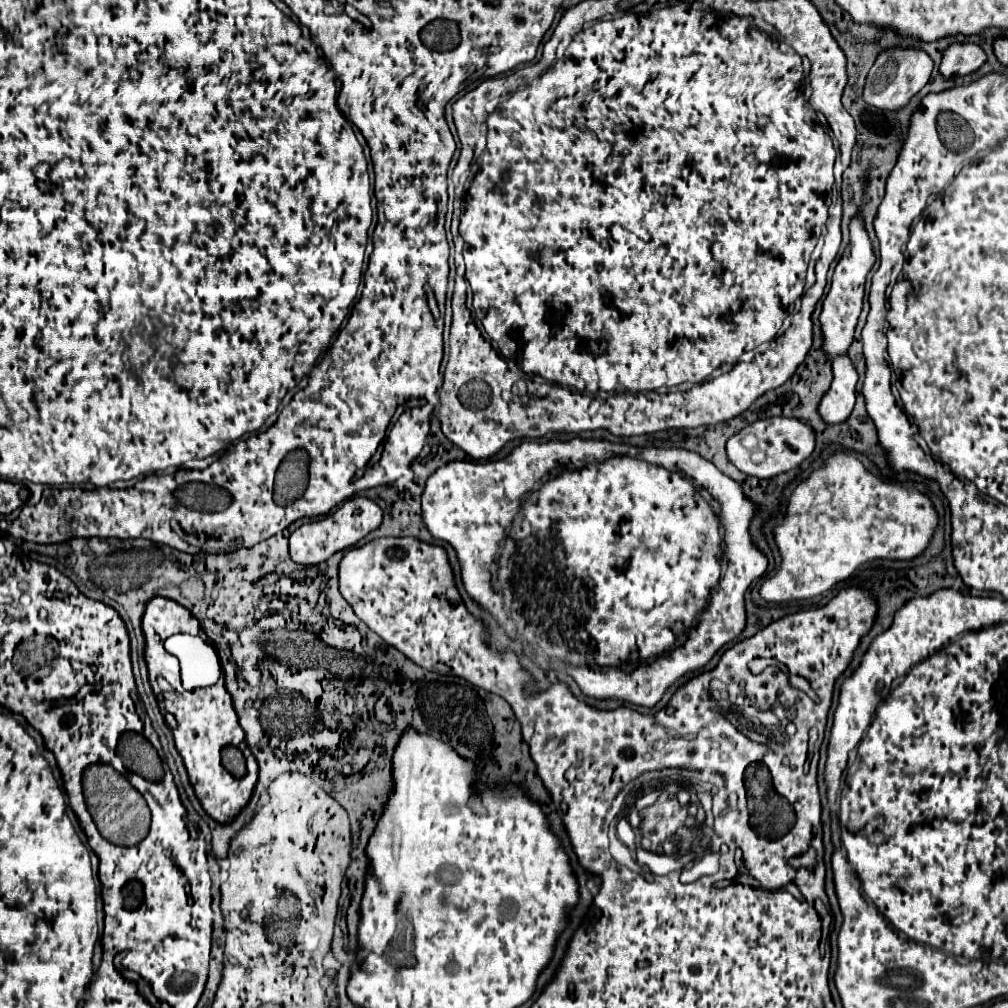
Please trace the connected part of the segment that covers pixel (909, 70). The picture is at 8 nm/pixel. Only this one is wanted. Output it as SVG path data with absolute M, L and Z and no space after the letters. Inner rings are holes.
M916 49L882 51L868 73L862 99L872 107L898 111L906 107L910 99L930 81L930 73L932 73L932 59L924 51L916 51Z

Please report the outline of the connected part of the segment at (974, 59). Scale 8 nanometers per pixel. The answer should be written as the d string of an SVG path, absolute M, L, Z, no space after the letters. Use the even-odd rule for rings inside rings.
M974 43L950 45L944 51L944 57L940 63L940 75L944 79L966 77L966 75L978 71L984 65L984 61L986 61L986 53Z

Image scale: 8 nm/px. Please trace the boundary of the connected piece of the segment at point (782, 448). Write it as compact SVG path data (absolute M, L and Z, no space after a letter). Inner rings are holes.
M770 417L764 421L756 421L754 425L744 427L738 435L728 439L728 459L746 475L752 477L760 477L760 479L770 479L776 477L780 473L786 473L794 467L798 467L804 459L808 459L812 455L816 447L816 433L814 429L810 429L810 425L806 425L800 419L790 419L790 417ZM748 435L754 435L758 439L758 443L750 443L750 439L746 439Z

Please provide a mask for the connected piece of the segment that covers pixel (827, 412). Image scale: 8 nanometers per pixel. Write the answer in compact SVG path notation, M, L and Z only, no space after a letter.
M848 355L836 357L836 361L832 361L832 371L834 381L818 405L818 413L826 425L844 423L850 417L858 381L858 373Z

